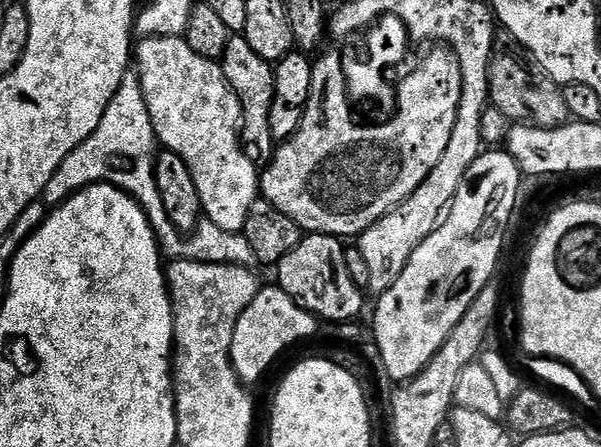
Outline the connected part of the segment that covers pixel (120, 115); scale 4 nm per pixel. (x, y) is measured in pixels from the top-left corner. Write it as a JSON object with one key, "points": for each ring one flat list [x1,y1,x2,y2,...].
{"points":[[130,71,120,83,114,98,108,103,104,119,100,119,100,127,96,127,96,131,92,131,92,135,88,135,88,139,84,139,80,147,72,150,68,159,60,163,56,175,48,179,44,200,47,206,57,207,67,201,73,193,78,193,89,185,114,185,133,197,138,206,146,212,159,246,167,254,170,252,171,258,243,267,257,266,259,262,248,244,245,232,224,231,224,227,216,227,216,223,205,219,199,221,194,232,187,237,178,232,177,227,168,219,168,211,164,211,164,203,160,203,160,191,156,191,155,156,156,138,148,107,144,103,144,91,138,82,137,72]]}

